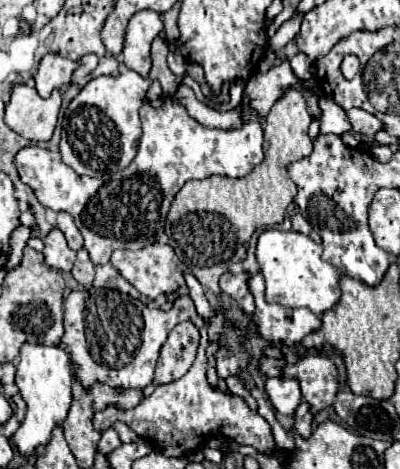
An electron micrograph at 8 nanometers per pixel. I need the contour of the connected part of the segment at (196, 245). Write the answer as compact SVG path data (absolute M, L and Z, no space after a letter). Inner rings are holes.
M291 88L283 92L283 98L275 102L263 124L263 152L265 160L251 170L245 178L223 178L211 176L205 180L191 180L175 196L167 214L165 232L169 246L175 250L179 260L195 274L195 278L215 295L222 293L219 276L225 274L229 262L245 258L245 248L251 234L257 228L269 228L283 222L283 214L293 202L297 188L289 178L287 164L311 154L313 144L307 134L311 116L307 112L301 90Z

